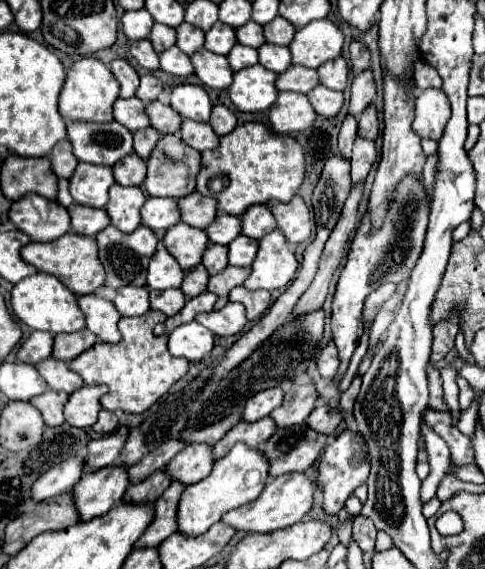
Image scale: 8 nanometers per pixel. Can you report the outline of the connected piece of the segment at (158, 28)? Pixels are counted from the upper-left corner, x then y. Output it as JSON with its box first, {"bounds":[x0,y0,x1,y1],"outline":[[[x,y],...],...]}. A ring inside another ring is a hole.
{"bounds":[149,24,177,52],"outline":[[[155,24],[153,30],[151,30],[151,36],[149,36],[153,48],[157,52],[163,52],[167,48],[171,48],[175,42],[177,42],[177,34],[171,26],[163,26],[163,24]]]}

